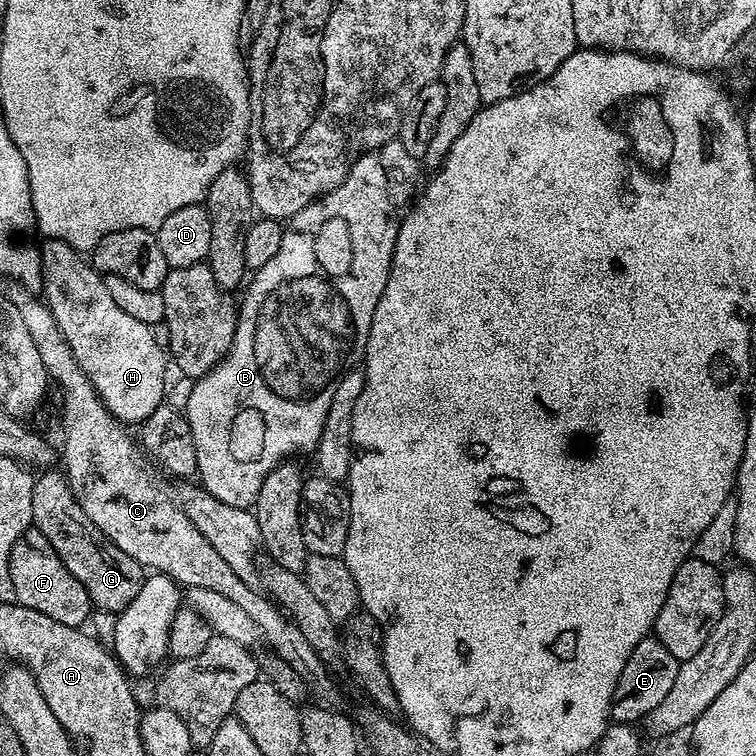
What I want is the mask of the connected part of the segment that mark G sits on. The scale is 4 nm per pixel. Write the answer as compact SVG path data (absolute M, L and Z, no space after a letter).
M44 470L32 482L32 522L42 534L46 534L46 542L54 546L54 554L62 558L66 570L82 582L86 594L92 600L93 609L118 614L138 594L145 569L130 554L118 550L114 542L100 532L93 530L79 515L71 516L64 500L71 501L74 493L68 485L68 477L63 471Z

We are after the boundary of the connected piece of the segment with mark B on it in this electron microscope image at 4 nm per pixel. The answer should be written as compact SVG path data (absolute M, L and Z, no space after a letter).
M365 154L357 158L352 164L352 169L348 172L348 177L343 180L333 192L328 192L320 199L315 200L310 206L306 206L302 210L298 210L296 216L291 217L287 221L284 237L282 238L282 246L278 246L278 254L274 254L274 258L270 258L270 262L266 262L266 266L255 269L254 275L256 276L247 285L248 293L244 296L244 301L239 301L238 315L236 318L236 329L234 330L234 338L232 339L232 345L230 350L223 353L222 359L212 367L212 369L205 374L205 376L199 377L195 381L196 384L192 388L192 393L188 396L188 408L186 407L186 415L190 422L190 434L194 434L194 450L198 450L198 466L196 471L198 473L199 483L202 485L205 492L210 493L214 498L218 498L224 504L229 504L235 508L243 508L251 505L256 499L258 490L262 490L262 482L266 477L272 473L278 465L285 463L295 452L308 452L311 453L316 447L316 443L320 440L322 434L322 426L326 422L326 414L330 410L330 402L334 402L334 390L338 390L338 382L347 373L353 371L363 361L364 348L368 344L368 335L370 334L370 322L374 318L374 306L378 306L378 298L382 298L382 290L386 290L386 282L390 278L390 266L392 265L392 255L394 254L394 246L396 245L396 230L398 227L398 216L395 216L394 205L390 194L386 190L386 174L382 171L382 162L379 155Z

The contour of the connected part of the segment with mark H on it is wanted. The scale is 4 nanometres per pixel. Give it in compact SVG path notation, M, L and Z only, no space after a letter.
M57 238L47 239L44 243L46 244L41 247L41 283L42 289L44 288L42 294L60 332L68 340L76 361L82 366L96 393L111 413L125 424L143 423L165 399L166 362L168 363L165 349L154 338L151 325L131 317L126 310L118 306L118 302L114 301L106 287L104 276L97 273L77 249Z

